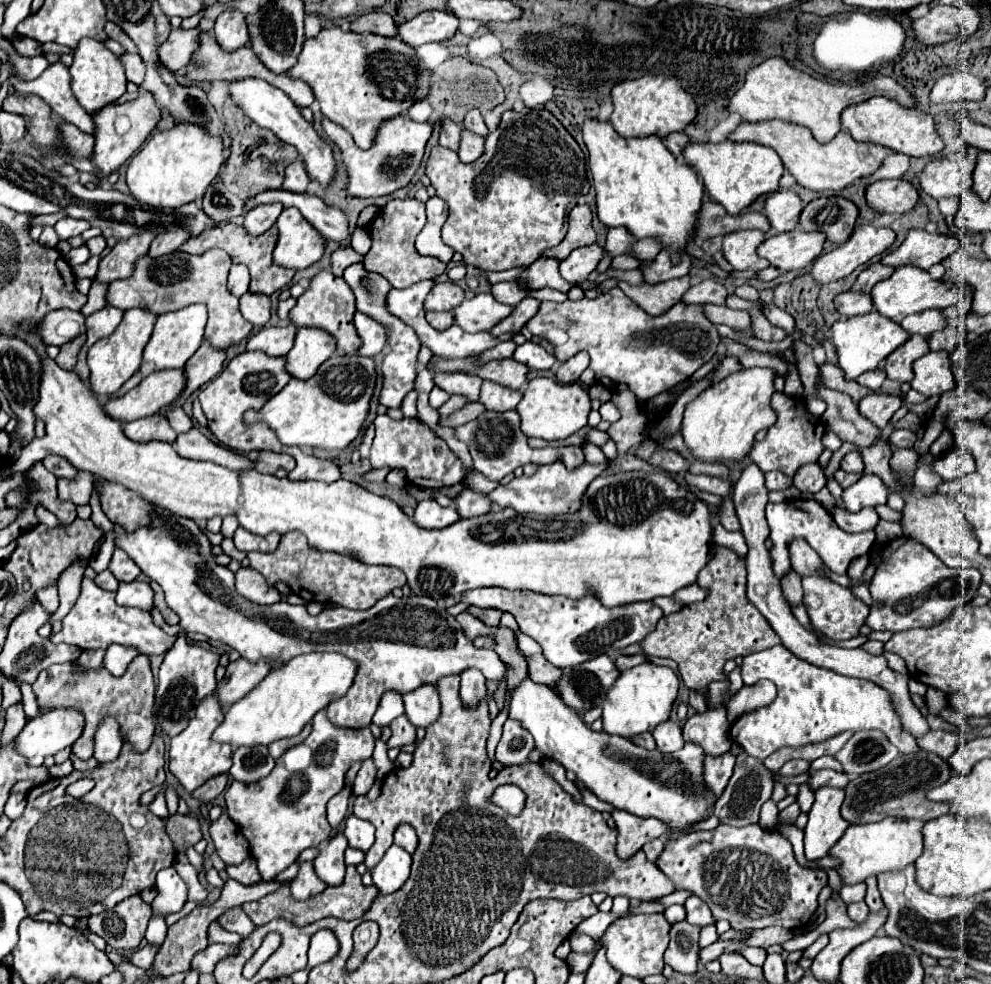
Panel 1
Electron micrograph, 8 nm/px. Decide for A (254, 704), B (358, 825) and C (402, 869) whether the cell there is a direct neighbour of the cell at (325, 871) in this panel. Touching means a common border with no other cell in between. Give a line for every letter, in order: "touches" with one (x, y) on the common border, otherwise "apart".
A: apart
B: touches (345, 837)
C: apart

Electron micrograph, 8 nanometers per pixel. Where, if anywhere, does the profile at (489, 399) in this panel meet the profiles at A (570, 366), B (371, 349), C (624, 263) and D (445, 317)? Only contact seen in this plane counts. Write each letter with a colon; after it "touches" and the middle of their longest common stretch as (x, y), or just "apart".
A: apart
B: apart
C: apart
D: apart

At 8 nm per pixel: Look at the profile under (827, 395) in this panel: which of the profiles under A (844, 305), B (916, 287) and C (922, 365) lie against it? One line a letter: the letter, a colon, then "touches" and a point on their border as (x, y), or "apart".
A: apart
B: apart
C: apart

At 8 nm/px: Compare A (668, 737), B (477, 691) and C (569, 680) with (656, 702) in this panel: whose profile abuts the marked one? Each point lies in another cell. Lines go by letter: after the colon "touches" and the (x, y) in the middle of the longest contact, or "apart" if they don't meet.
A: touches (659, 724)
B: apart
C: touches (610, 688)

